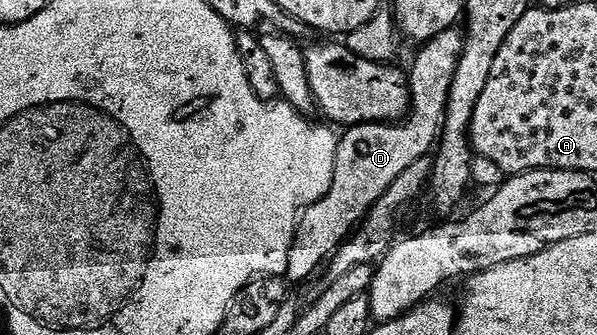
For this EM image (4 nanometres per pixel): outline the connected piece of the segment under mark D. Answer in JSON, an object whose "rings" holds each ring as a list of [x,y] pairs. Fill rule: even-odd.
{"rings":[[[455,25],[444,29],[436,37],[432,37],[427,43],[417,48],[418,56],[414,64],[408,67],[410,81],[410,99],[412,110],[405,121],[393,123],[357,123],[349,128],[338,140],[338,152],[336,153],[336,165],[332,185],[320,201],[313,203],[308,210],[302,212],[298,220],[298,231],[294,234],[294,248],[290,250],[288,257],[288,269],[285,278],[294,283],[302,283],[314,270],[321,268],[329,260],[330,256],[350,238],[355,228],[366,218],[370,209],[380,201],[385,191],[396,177],[412,165],[414,161],[431,154],[435,150],[442,134],[442,122],[446,116],[448,105],[448,93],[452,89],[452,81],[456,77],[456,65],[460,65],[460,57],[466,48],[466,37],[461,26]]]}

